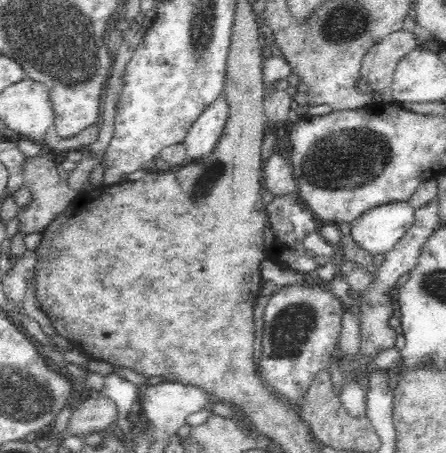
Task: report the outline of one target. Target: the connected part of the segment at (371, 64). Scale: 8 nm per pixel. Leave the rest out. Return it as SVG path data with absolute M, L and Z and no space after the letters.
M403 29L392 32L369 47L361 59L360 76L368 80L372 90L382 93L391 87L393 72L401 56L421 47L414 33Z

